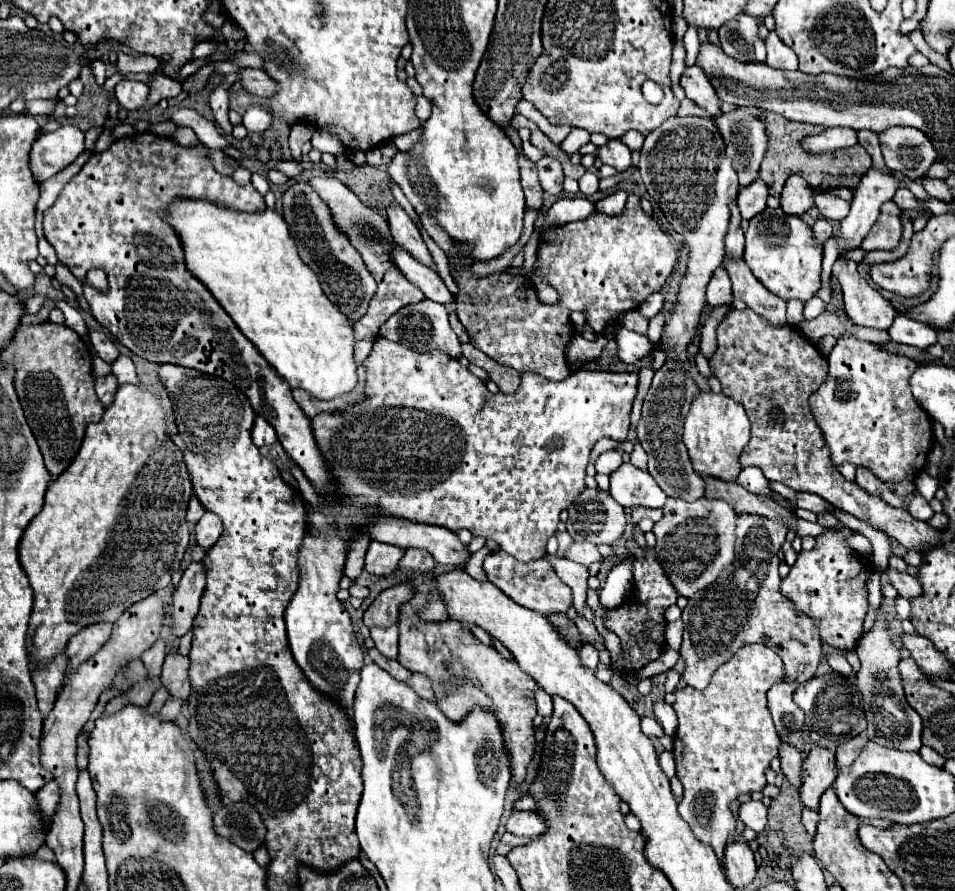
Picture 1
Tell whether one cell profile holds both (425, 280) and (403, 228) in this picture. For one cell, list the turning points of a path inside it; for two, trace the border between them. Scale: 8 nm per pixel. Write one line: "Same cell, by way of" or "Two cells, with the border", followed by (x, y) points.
Two cells, with the border (395, 245), (400, 245), (404, 250), (407, 250), (416, 260), (419, 260), (422, 264), (424, 264), (424, 266), (431, 268), (433, 271), (437, 271)

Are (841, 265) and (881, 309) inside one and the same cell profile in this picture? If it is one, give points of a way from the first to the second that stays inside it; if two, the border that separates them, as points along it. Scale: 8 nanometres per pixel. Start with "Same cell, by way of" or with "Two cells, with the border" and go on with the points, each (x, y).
Same cell, by way of (879, 309)

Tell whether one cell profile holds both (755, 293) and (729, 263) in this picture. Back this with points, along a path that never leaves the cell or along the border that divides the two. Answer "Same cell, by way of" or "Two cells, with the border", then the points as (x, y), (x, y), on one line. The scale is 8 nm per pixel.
Same cell, by way of (747, 274)

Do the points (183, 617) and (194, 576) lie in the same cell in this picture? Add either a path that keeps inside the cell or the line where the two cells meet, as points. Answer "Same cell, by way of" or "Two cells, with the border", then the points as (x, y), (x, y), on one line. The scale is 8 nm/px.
Same cell, by way of (194, 596)

